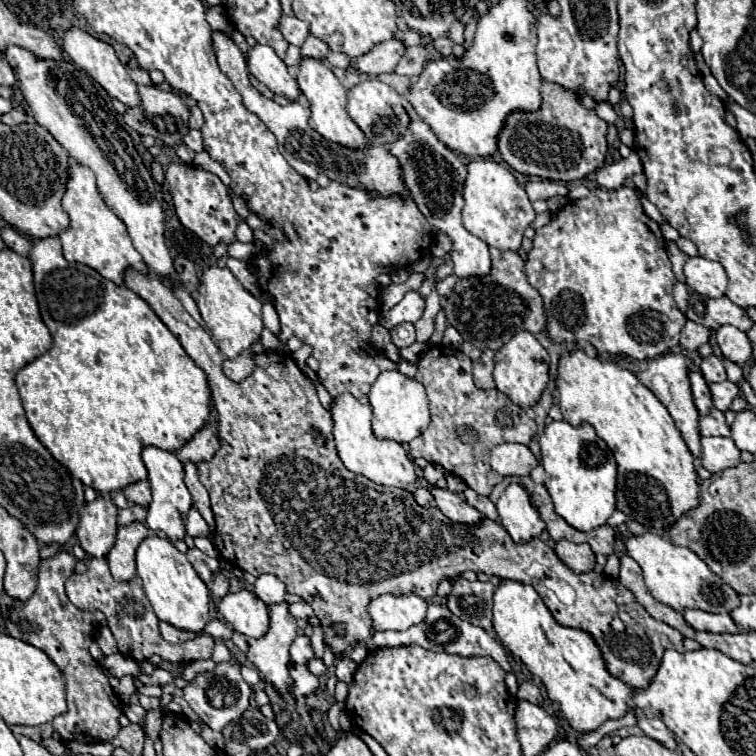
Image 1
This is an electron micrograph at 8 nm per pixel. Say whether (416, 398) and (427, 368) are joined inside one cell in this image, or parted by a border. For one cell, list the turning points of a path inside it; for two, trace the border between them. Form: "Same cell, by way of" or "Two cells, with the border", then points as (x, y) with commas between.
Two cells, with the border (406, 447), (412, 439), (418, 438), (428, 428), (431, 421), (426, 388), (415, 378)

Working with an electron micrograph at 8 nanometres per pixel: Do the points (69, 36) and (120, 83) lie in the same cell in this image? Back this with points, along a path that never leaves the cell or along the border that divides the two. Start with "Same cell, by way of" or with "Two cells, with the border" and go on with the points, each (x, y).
Same cell, by way of (96, 51), (119, 83)

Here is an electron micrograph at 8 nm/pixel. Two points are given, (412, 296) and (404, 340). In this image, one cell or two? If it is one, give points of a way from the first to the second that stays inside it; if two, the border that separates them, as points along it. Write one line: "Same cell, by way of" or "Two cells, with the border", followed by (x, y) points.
Two cells, with the border (388, 330), (392, 329), (392, 327), (396, 327), (396, 325), (401, 325), (402, 323), (414, 324)

